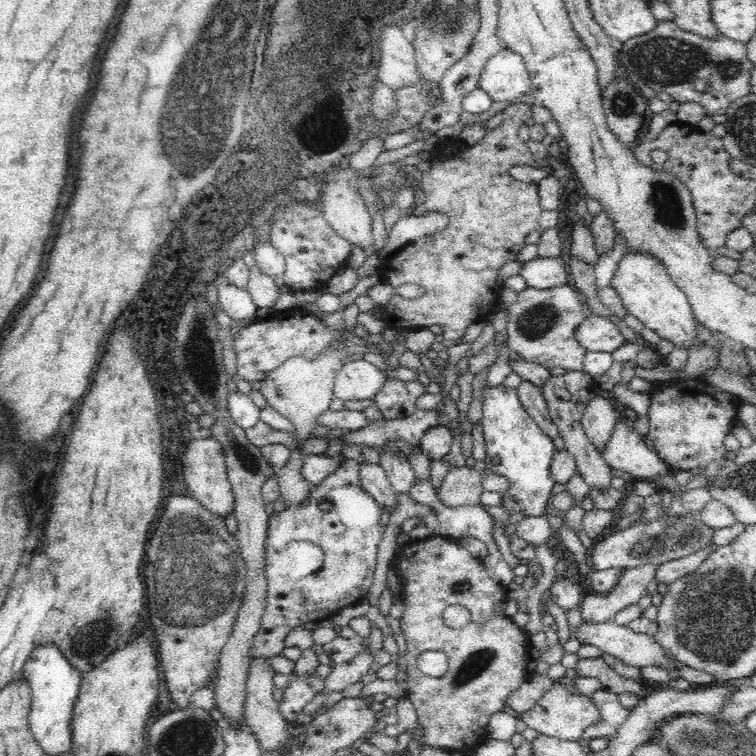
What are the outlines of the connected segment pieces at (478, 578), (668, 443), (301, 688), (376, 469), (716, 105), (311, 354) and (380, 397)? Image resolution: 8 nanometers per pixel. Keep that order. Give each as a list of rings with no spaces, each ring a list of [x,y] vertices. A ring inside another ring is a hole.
[[[438,535],[412,540],[400,549],[396,557],[400,559],[398,572],[403,574],[400,600],[405,609],[401,617],[401,636],[404,636],[407,646],[405,697],[414,705],[426,745],[461,753],[472,750],[487,738],[486,726],[495,712],[512,712],[507,703],[508,697],[530,676],[525,663],[529,649],[528,633],[505,614],[501,614],[500,605],[508,600],[505,585],[490,577],[484,561],[472,556],[457,540]],[[454,605],[464,606],[470,611],[470,622],[464,628],[450,628],[443,621],[443,612],[448,606]],[[428,651],[442,651],[448,655],[448,670],[444,676],[424,676],[416,667],[418,656]]]
[[[696,377],[661,382],[650,393],[647,436],[654,441],[658,455],[672,470],[682,473],[700,468],[700,474],[707,477],[708,484],[736,476],[740,468],[726,459],[724,436],[732,430],[738,417],[738,396]]]
[[[314,670],[293,678],[290,676],[290,682],[286,688],[283,688],[284,694],[282,701],[279,702],[279,709],[288,725],[302,723],[305,720],[302,710],[316,696],[314,686],[308,685],[307,676],[310,673],[317,672]]]
[[[360,465],[360,483],[367,494],[376,500],[381,510],[387,509],[391,513],[398,506],[396,492],[381,465]]]
[[[657,22],[658,26],[636,38],[630,38],[622,44],[620,50],[620,62],[623,72],[634,81],[645,83],[655,91],[666,92],[678,102],[697,102],[705,106],[710,116],[726,115],[731,102],[737,98],[746,96],[751,91],[752,62],[747,56],[747,46],[742,42],[726,38],[724,34],[718,34],[716,40],[702,38],[698,34],[681,30],[676,22]]]
[[[302,308],[284,311],[275,319],[252,322],[233,339],[237,359],[236,373],[249,383],[261,381],[288,358],[301,356],[312,360],[318,354],[322,354],[332,342],[340,340],[343,335],[344,333],[339,330],[326,327],[316,315]]]
[[[386,379],[371,400],[384,419],[411,417],[417,409],[404,381],[399,379]]]

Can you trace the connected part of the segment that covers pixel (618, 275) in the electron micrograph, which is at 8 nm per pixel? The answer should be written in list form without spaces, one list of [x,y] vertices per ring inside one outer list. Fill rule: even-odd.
[[[625,252],[612,275],[611,287],[620,295],[627,312],[656,331],[660,338],[670,340],[674,346],[685,346],[688,350],[704,345],[696,336],[698,320],[687,296],[672,281],[665,265],[656,256]]]

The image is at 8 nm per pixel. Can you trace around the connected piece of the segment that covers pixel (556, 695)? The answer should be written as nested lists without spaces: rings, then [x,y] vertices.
[[[555,681],[530,710],[515,715],[525,722],[528,728],[537,730],[538,735],[570,742],[580,742],[584,729],[600,722],[600,709],[588,697],[570,694],[564,684]]]

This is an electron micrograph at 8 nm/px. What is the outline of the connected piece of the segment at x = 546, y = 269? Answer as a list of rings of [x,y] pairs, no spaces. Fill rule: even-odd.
[[[534,258],[520,267],[519,275],[528,283],[528,287],[546,290],[568,283],[568,274],[562,258]]]

